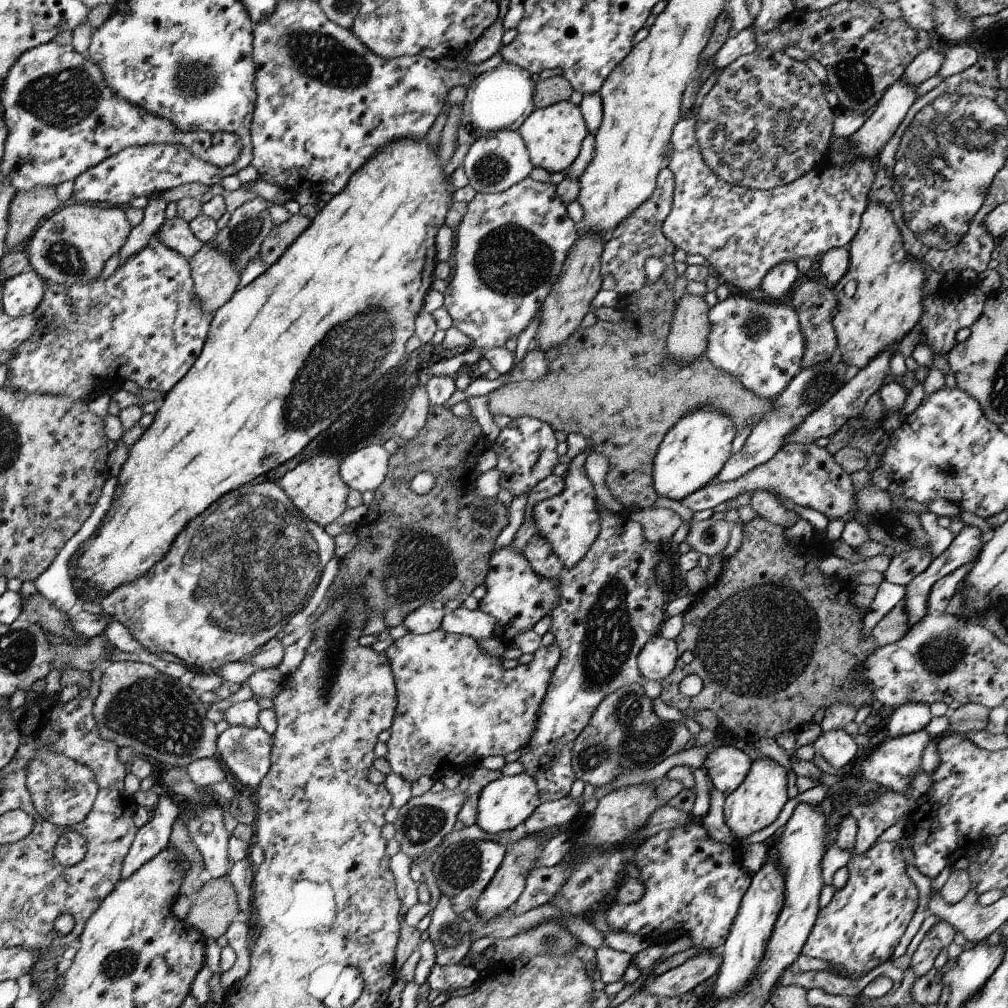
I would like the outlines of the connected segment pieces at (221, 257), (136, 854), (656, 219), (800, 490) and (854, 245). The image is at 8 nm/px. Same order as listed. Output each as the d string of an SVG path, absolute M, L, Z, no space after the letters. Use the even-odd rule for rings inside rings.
M214 241L203 243L201 249L189 259L194 281L193 295L207 313L216 313L221 306L232 300L238 290L241 272L237 269L235 256L230 251L223 251Z
M159 791L158 803L151 809L147 824L137 830L136 838L125 858L121 878L129 879L149 860L170 846L171 832L180 814L180 806L167 791Z
M666 166L657 176L656 189L648 200L634 209L629 217L617 224L617 228L611 232L606 241L602 261L603 282L606 290L614 290L620 296L638 292L643 287L644 280L647 280L646 272L644 272L646 258L655 256L659 259L664 254L673 254L675 245L666 238L663 226L669 213L672 212L674 190L675 176Z
M816 443L784 445L768 462L755 466L744 476L725 483L718 482L717 478L713 479L704 489L685 497L682 504L696 512L735 499L742 492L754 491L771 492L778 499L785 498L798 506L813 508L829 519L842 519L844 522L852 521L854 513L858 510L855 497L857 490L851 476L834 461L833 454L828 452L826 447L818 447Z
M870 203L867 206L861 216L858 232L848 247L850 257L848 270L832 288L837 305L831 319L837 336L837 355L846 365L863 369L880 353L896 351L901 340L918 324L923 311L922 299L926 293L924 284L928 272L914 262L919 259L905 252L901 232L895 225L891 212L884 205Z

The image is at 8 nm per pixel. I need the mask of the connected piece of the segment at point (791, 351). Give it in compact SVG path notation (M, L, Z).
M733 291L725 300L718 301L708 311L710 332L707 336L705 355L719 369L737 378L741 385L758 396L774 399L785 386L801 371L801 360L805 342L800 330L797 310L782 301L773 301L762 295L744 295Z

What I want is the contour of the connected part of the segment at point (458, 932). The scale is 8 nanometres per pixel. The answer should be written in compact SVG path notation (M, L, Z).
M441 894L427 929L435 946L435 959L440 966L458 965L470 952L472 922L452 910L451 900Z

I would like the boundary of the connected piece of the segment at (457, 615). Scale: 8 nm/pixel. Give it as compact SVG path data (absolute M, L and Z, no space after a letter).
M460 605L453 612L445 614L441 622L441 629L452 634L482 640L482 638L494 636L496 625L493 615L479 608L470 610Z

